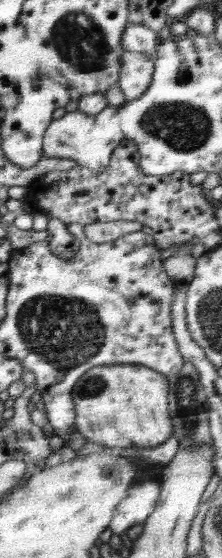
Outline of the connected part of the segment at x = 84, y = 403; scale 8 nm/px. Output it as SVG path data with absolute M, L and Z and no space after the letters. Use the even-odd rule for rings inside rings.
M140 364L101 365L80 378L72 392L75 399L77 431L92 443L114 448L152 448L170 439L171 419L169 419L168 397L170 384L168 377Z

